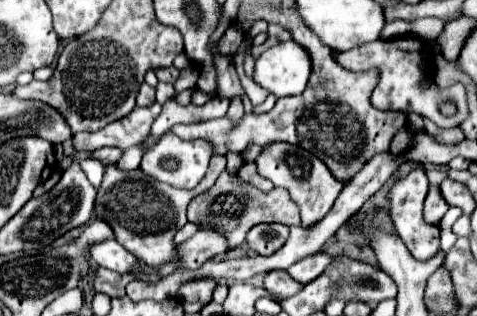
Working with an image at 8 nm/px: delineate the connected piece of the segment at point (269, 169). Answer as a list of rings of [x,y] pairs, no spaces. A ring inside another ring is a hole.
[[[276,142],[264,146],[262,154],[256,158],[258,172],[268,178],[274,186],[282,186],[290,192],[290,198],[298,204],[300,214],[302,214],[302,224],[316,224],[326,216],[330,210],[330,204],[334,204],[334,196],[342,192],[342,180],[336,180],[334,174],[328,170],[328,166],[316,158],[314,154],[306,152],[304,148],[286,144],[286,142]]]

